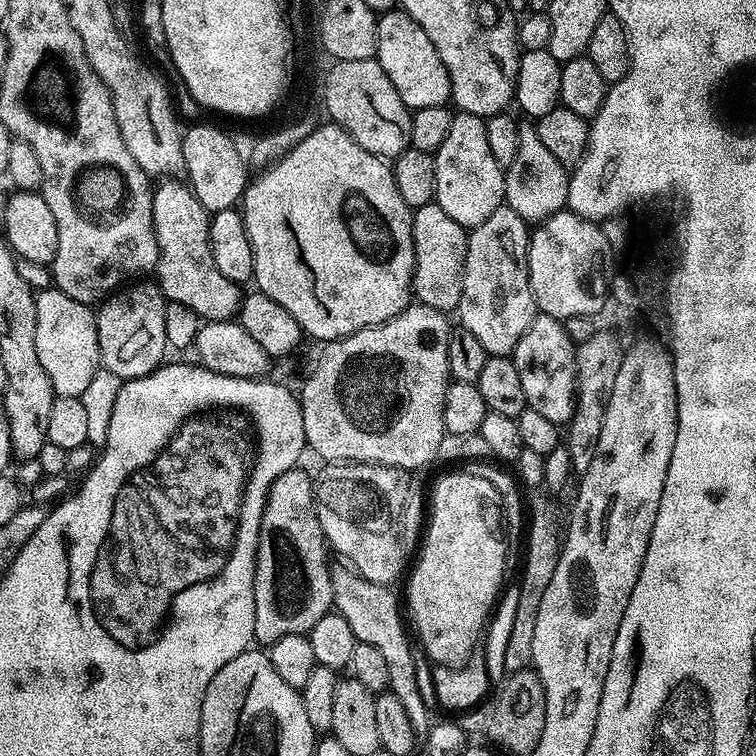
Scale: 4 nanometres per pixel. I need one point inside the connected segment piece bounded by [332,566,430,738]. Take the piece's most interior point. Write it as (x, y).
(372, 611)

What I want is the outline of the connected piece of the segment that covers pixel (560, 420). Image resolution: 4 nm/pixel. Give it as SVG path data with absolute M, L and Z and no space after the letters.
M537 314L511 355L522 378L528 407L559 426L567 425L576 409L576 344L564 328L553 316Z

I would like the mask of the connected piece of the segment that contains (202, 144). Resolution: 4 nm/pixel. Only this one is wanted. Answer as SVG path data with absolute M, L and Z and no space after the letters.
M193 123L189 127L193 128L183 133L181 144L186 183L198 198L198 202L202 202L202 206L210 214L236 208L241 203L244 189L250 183L250 175L248 176L247 170L244 169L245 157L240 157L235 142L222 129L215 128L212 124L200 123Z

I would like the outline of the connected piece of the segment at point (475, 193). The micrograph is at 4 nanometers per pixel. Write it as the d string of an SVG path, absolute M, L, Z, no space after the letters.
M457 111L450 122L450 134L446 134L446 142L438 146L434 153L434 182L436 198L434 203L442 206L454 222L458 222L465 230L476 228L494 210L504 204L505 169L494 162L494 154L486 139L485 117L475 116L469 112Z

